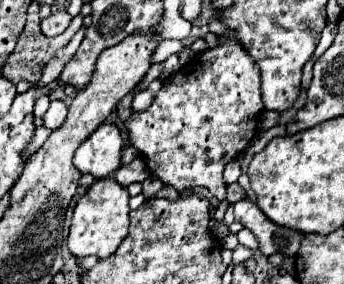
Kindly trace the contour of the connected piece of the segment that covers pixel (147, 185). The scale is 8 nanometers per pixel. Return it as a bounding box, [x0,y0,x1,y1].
[142,177,164,199]

